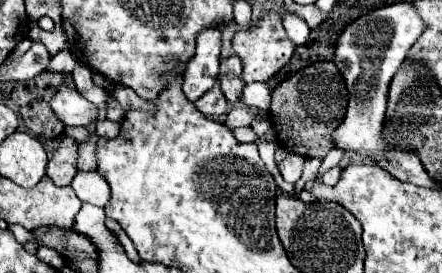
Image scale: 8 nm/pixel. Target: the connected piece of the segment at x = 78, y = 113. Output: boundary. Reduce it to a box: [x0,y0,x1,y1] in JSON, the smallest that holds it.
[51,73,97,127]

